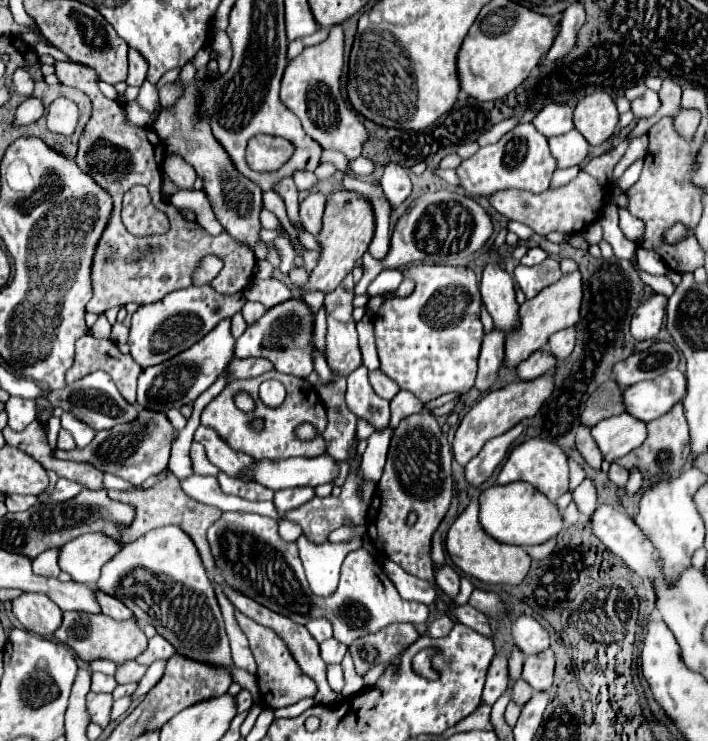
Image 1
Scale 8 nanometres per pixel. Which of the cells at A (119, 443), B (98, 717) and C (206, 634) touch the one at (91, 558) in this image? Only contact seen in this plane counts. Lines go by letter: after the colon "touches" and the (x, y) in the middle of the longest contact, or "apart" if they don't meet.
A: apart
B: apart
C: touches (105, 563)

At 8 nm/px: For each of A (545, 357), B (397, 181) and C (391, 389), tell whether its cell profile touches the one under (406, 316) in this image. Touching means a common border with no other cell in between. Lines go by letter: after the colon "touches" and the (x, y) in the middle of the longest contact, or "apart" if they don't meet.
A: apart
B: apart
C: touches (389, 377)

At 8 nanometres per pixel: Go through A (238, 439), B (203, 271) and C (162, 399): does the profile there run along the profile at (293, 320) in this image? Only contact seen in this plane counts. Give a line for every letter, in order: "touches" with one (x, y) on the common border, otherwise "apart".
A: touches (289, 373)
B: apart
C: touches (234, 347)

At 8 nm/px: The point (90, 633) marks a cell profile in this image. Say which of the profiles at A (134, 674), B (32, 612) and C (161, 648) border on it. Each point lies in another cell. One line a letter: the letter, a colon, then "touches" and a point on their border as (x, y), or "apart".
A: touches (127, 661)
B: touches (59, 625)
C: touches (144, 650)

